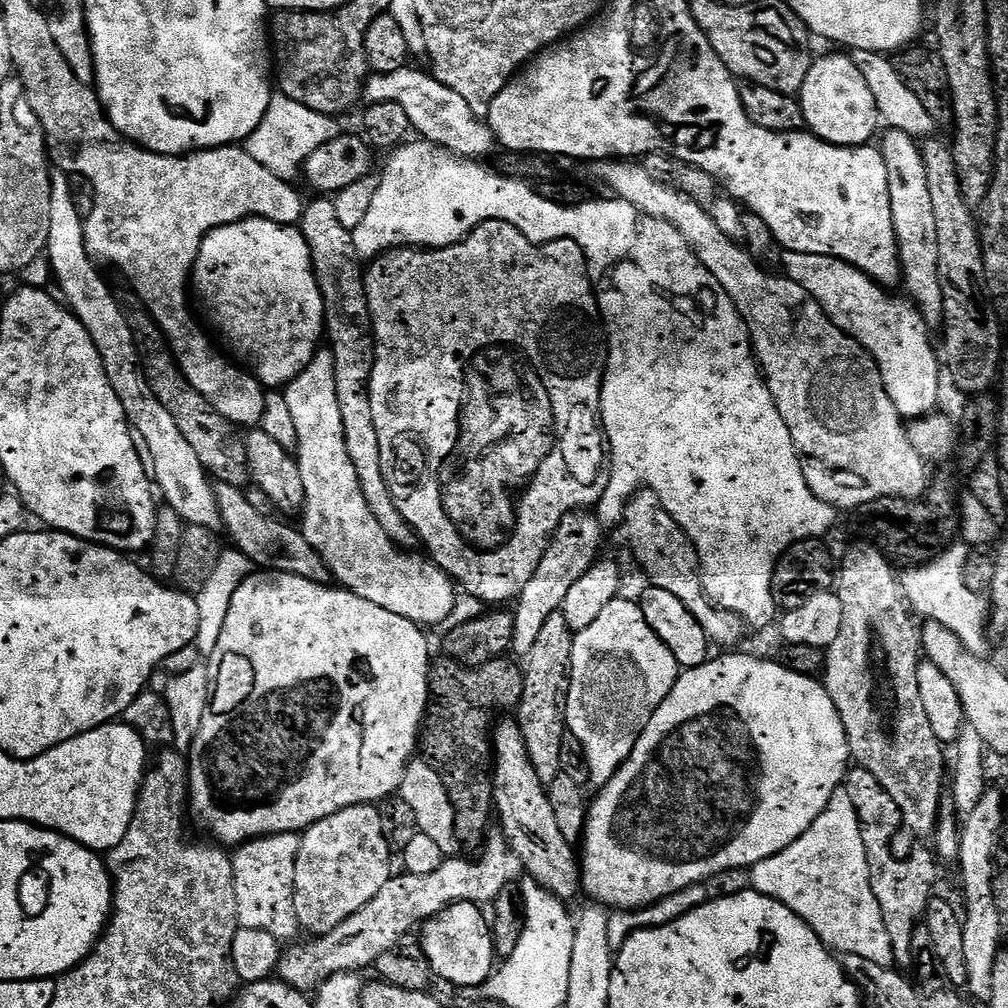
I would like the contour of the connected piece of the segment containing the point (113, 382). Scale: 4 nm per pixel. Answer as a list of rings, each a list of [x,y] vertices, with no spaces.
[[[59,170],[52,173],[52,189],[50,190],[50,234],[46,249],[46,260],[52,263],[52,272],[64,291],[63,299],[67,307],[82,322],[82,326],[90,334],[98,354],[102,358],[102,366],[106,370],[106,378],[110,386],[114,386],[114,394],[118,394],[118,402],[122,402],[122,410],[128,415],[128,423],[132,430],[138,430],[146,438],[147,449],[150,450],[154,462],[151,479],[164,495],[163,503],[167,507],[178,510],[185,525],[193,524],[213,530],[221,527],[220,511],[216,501],[216,490],[210,479],[208,469],[202,466],[198,454],[190,447],[190,442],[182,438],[182,430],[178,430],[174,418],[170,418],[170,410],[154,398],[154,390],[150,390],[150,382],[144,373],[139,347],[128,324],[125,309],[120,309],[114,293],[108,289],[106,281],[100,277],[97,261],[89,256],[84,244],[85,217],[74,210],[74,198],[70,194],[69,173]]]

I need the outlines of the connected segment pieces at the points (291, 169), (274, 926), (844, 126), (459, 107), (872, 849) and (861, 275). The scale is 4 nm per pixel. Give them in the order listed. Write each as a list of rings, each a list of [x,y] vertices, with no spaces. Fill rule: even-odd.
[[[283,94],[273,95],[270,106],[254,134],[250,134],[246,147],[250,158],[262,162],[266,170],[270,170],[278,178],[289,182],[301,175],[304,163],[318,146],[326,146],[334,137],[341,135],[333,117],[322,114],[318,110],[310,110],[310,106],[302,106],[302,102],[294,102],[294,98]]]
[[[283,832],[277,836],[262,836],[259,840],[249,840],[239,845],[232,856],[232,865],[236,871],[234,894],[238,894],[238,925],[250,930],[266,930],[274,934],[281,942],[297,939],[296,932],[301,931],[298,916],[295,913],[295,860],[299,854],[301,837],[294,832]]]
[[[840,55],[844,56],[813,59],[806,74],[806,82],[802,82],[800,87],[798,99],[807,131],[828,144],[837,144],[843,148],[859,148],[867,145],[872,135],[877,135],[876,127],[881,127],[882,124],[880,111],[874,102],[870,86],[866,84],[866,78],[862,76],[862,70],[858,70],[851,55]]]
[[[406,66],[402,70],[393,72],[378,72],[369,75],[364,81],[363,99],[368,104],[378,102],[398,102],[406,114],[410,114],[412,132],[419,134],[423,139],[429,140],[461,158],[484,158],[492,151],[497,151],[496,136],[488,129],[487,123],[470,110],[466,98],[461,98],[442,82],[438,82],[435,75],[419,72],[413,66]]]
[[[856,766],[846,777],[846,787],[854,801],[854,810],[858,810],[858,822],[862,830],[862,842],[866,846],[866,858],[870,866],[870,886],[878,906],[882,906],[882,918],[886,922],[886,932],[890,934],[890,944],[894,946],[895,967],[900,970],[911,969],[914,964],[912,943],[914,930],[921,927],[928,912],[928,903],[933,900],[936,888],[936,864],[932,860],[899,860],[892,849],[892,839],[896,831],[901,831],[902,821],[894,798],[870,774],[870,770]]]
[[[785,251],[782,265],[787,279],[798,282],[814,299],[822,306],[822,310],[850,338],[854,338],[874,358],[874,362],[880,368],[882,382],[886,386],[886,394],[890,394],[890,402],[894,402],[894,410],[898,414],[907,417],[923,410],[931,414],[937,411],[940,400],[940,372],[942,376],[942,364],[938,359],[938,352],[932,349],[932,340],[928,337],[930,325],[920,313],[919,308],[911,299],[899,300],[891,296],[887,287],[881,286],[864,273],[861,268],[853,264],[846,264],[843,260],[837,260],[830,256],[807,256],[805,252]]]

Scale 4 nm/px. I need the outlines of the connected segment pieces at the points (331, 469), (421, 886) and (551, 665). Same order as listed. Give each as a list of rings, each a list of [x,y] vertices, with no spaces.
[[[317,351],[315,358],[305,366],[302,374],[298,374],[298,378],[287,384],[283,393],[286,403],[290,406],[294,426],[298,429],[294,455],[300,461],[304,487],[304,506],[298,527],[306,542],[310,542],[310,546],[324,560],[324,565],[328,567],[335,583],[366,598],[366,602],[374,602],[374,606],[382,606],[382,610],[390,610],[390,614],[402,614],[402,618],[415,624],[429,626],[428,624],[447,621],[458,603],[458,588],[452,577],[445,574],[431,558],[425,558],[423,555],[412,556],[416,554],[397,548],[386,534],[386,530],[382,530],[382,526],[378,524],[378,518],[374,518],[374,514],[370,512],[370,506],[366,504],[362,486],[358,482],[358,470],[354,470],[354,462],[350,462],[350,454],[346,450],[331,351]]]
[[[500,834],[497,837],[489,835],[484,851],[475,859],[477,861],[470,862],[466,859],[468,858],[464,856],[446,858],[433,874],[394,874],[366,906],[352,917],[346,918],[340,926],[336,926],[325,936],[309,939],[309,944],[297,943],[292,946],[297,948],[292,948],[289,952],[287,949],[280,957],[279,979],[292,988],[297,988],[299,992],[311,993],[332,975],[359,973],[360,968],[371,969],[382,954],[403,943],[408,932],[431,920],[449,905],[469,901],[484,906],[495,901],[511,879],[512,856],[506,838]]]
[[[563,611],[550,614],[534,642],[534,650],[526,658],[524,689],[518,705],[518,723],[524,734],[526,748],[538,770],[538,778],[547,786],[562,775],[564,751],[562,742],[568,732],[566,706],[572,681],[572,655],[576,637],[566,622]]]

